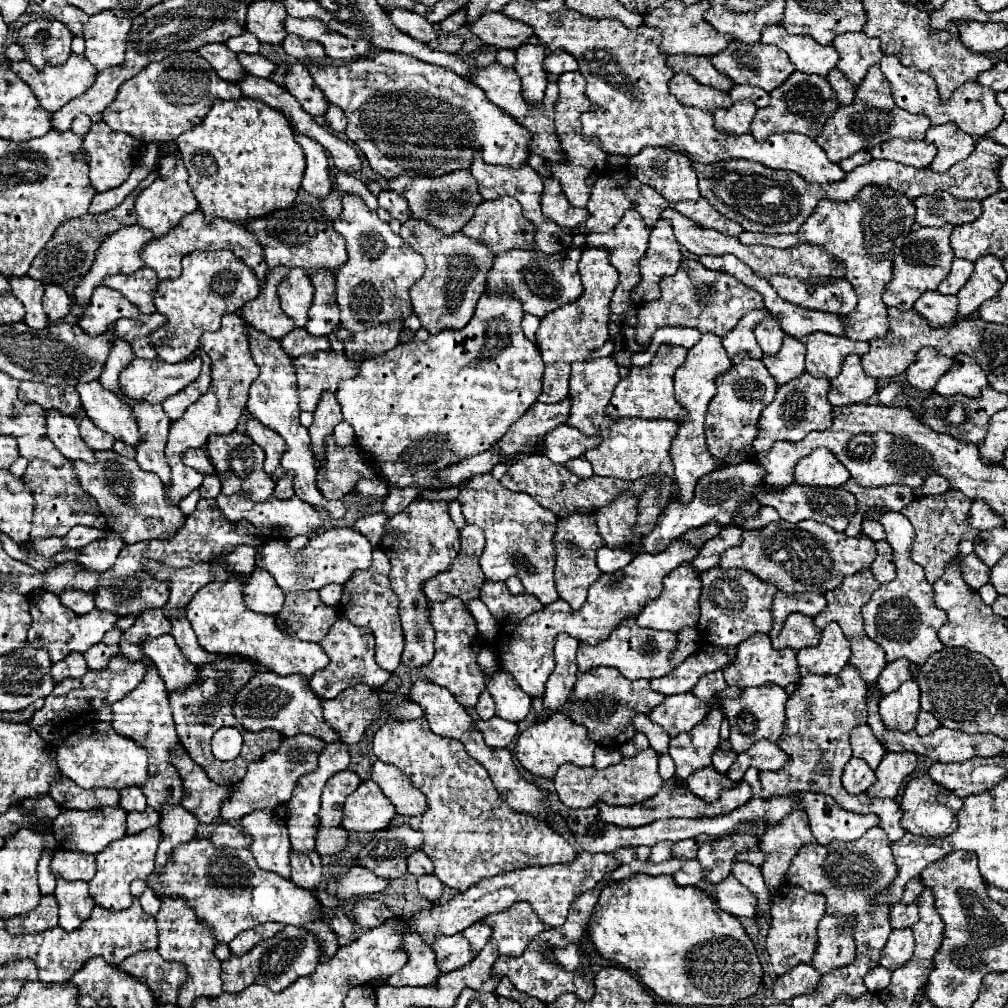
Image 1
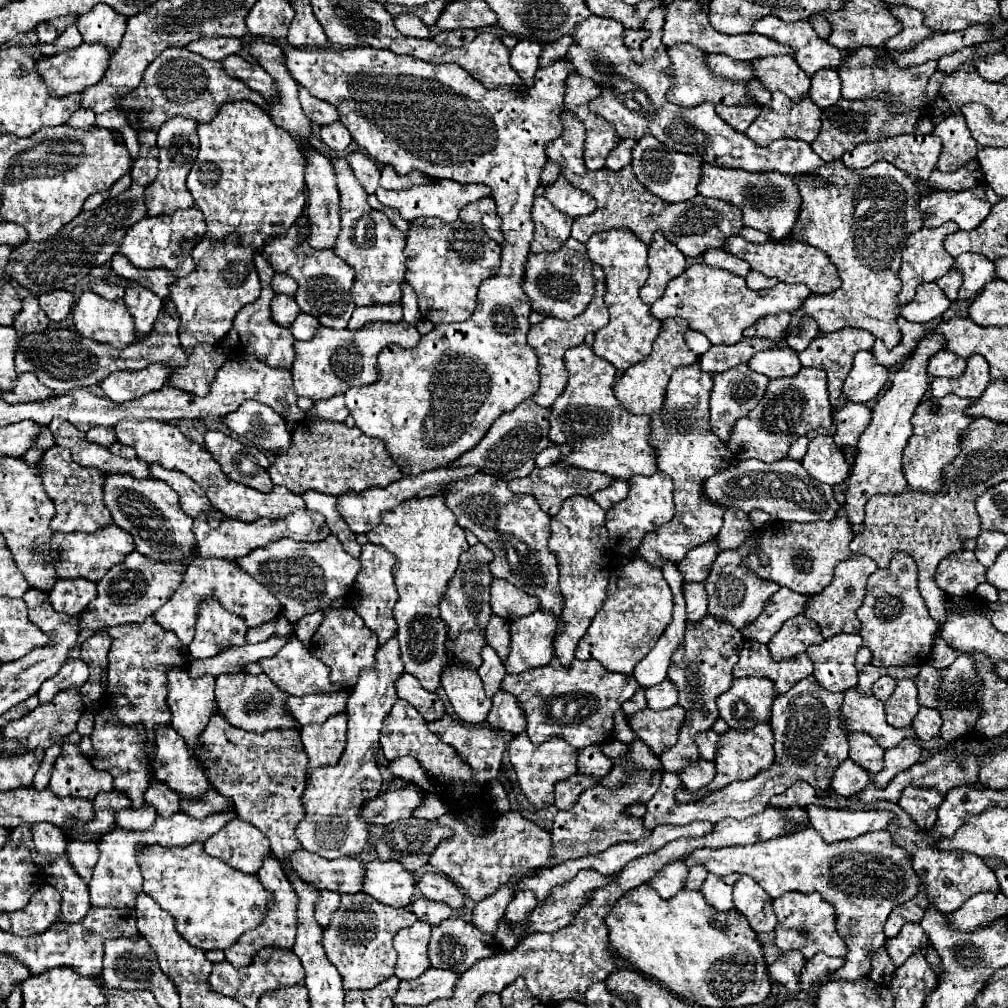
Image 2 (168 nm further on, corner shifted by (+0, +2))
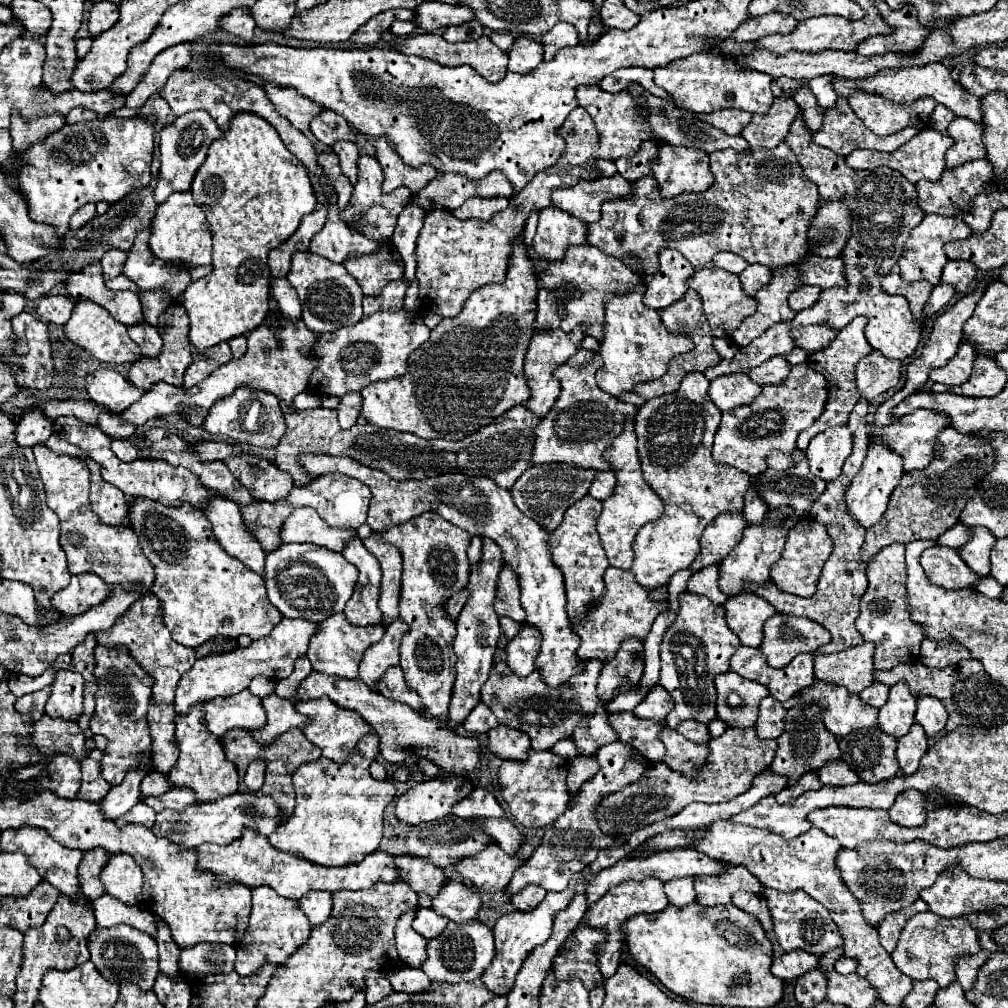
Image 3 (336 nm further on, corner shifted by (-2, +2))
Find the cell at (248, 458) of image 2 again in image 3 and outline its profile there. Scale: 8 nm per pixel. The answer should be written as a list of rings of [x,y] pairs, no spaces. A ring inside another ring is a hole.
[[[234,455],[224,465],[260,501],[278,501],[294,487],[288,473],[258,455]]]

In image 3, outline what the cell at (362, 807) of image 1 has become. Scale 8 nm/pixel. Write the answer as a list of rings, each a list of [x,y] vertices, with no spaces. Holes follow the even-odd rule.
[[[454,775],[422,781],[396,799],[394,815],[408,825],[442,819],[450,813],[450,807],[460,801],[460,797],[468,797],[472,789],[470,781]]]

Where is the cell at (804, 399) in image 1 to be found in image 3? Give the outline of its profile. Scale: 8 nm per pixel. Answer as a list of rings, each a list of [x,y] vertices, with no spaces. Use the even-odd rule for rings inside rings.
[[[808,365],[792,367],[788,379],[782,385],[764,385],[762,393],[754,403],[734,409],[732,413],[722,413],[720,429],[714,437],[714,459],[724,465],[738,467],[748,475],[758,475],[768,469],[768,455],[774,451],[792,453],[796,449],[798,435],[814,425],[814,421],[824,413],[828,399],[828,381],[824,375],[812,371]]]

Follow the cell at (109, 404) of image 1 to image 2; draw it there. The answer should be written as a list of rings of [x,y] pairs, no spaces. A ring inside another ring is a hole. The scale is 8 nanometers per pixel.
[[[122,421],[116,425],[118,441],[122,445],[134,447],[136,455],[148,463],[158,463],[164,469],[174,469],[182,471],[188,477],[192,477],[208,495],[210,503],[216,505],[226,517],[240,519],[240,521],[256,521],[256,517],[266,517],[266,519],[284,519],[286,515],[294,513],[296,509],[306,509],[304,501],[300,495],[284,489],[284,487],[274,487],[270,493],[260,493],[252,487],[244,487],[236,481],[230,481],[224,477],[220,465],[212,459],[212,455],[202,449],[198,443],[194,443],[190,437],[186,437],[178,427],[162,421]]]

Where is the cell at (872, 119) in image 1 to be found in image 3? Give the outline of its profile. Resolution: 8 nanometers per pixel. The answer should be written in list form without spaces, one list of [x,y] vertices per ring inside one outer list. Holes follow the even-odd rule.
[[[840,97],[832,109],[826,109],[826,113],[824,113],[824,123],[822,123],[820,131],[816,131],[816,133],[812,135],[812,141],[814,141],[816,145],[820,145],[820,147],[832,149],[834,153],[846,157],[846,155],[850,155],[854,149],[876,149],[876,151],[886,151],[886,153],[890,153],[890,151],[898,149],[902,143],[906,143],[910,137],[914,137],[914,135],[918,135],[918,133],[920,133],[918,127],[906,127],[906,129],[902,129],[902,131],[898,131],[898,133],[894,133],[894,135],[878,137],[878,135],[870,133],[870,129],[866,129],[866,125],[862,125],[862,121],[858,121],[858,117],[854,117],[854,111],[850,109],[846,97]]]

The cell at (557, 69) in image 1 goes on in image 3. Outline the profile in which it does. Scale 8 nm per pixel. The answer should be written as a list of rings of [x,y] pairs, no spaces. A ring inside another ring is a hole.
[[[558,23],[546,35],[542,35],[542,45],[544,45],[544,61],[550,61],[558,49],[578,45],[578,33],[574,25]]]

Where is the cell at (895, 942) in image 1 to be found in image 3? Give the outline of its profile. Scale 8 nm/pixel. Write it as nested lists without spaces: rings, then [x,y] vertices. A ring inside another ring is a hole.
[[[924,911],[914,915],[906,923],[900,941],[892,953],[892,961],[910,979],[934,979],[940,987],[948,987],[950,983],[956,981],[956,973],[954,973],[956,957],[964,953],[976,953],[978,947],[980,947],[978,935],[962,917],[946,919],[930,911]]]

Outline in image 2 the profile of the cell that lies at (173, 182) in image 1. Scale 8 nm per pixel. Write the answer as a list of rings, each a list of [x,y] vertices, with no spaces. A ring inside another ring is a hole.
[[[174,117],[174,121],[166,121],[158,129],[158,149],[160,149],[160,165],[158,165],[158,177],[156,181],[146,189],[146,207],[148,215],[162,215],[162,213],[174,213],[176,209],[188,209],[194,205],[192,195],[186,189],[186,177],[198,157],[198,121],[186,119],[186,117]]]

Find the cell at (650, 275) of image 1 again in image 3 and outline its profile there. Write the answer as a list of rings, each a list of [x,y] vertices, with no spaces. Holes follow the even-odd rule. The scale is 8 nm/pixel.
[[[662,249],[658,257],[660,257],[660,269],[648,279],[644,293],[644,305],[656,311],[680,299],[688,291],[686,277],[694,275],[692,265],[682,257],[682,253],[674,249]]]

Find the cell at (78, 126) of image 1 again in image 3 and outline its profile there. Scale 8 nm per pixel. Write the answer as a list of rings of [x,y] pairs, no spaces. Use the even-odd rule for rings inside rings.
[[[78,107],[78,109],[72,109],[72,111],[66,115],[66,123],[80,123],[80,121],[86,121],[86,119],[96,119],[96,117],[98,117],[98,115],[96,115],[94,111]]]

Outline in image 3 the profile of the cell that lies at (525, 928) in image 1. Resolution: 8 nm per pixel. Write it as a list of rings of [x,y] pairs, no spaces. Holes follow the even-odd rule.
[[[528,885],[526,889],[522,889],[512,897],[512,907],[516,911],[536,909],[536,905],[544,899],[544,895],[546,895],[546,889],[538,889],[538,885]]]

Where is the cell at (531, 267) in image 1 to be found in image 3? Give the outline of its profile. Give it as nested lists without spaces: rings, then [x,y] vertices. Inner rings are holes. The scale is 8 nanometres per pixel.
[[[574,245],[568,247],[562,261],[548,261],[548,267],[538,273],[538,285],[542,289],[554,291],[556,301],[564,305],[566,315],[560,323],[560,329],[572,331],[580,323],[588,323],[586,333],[592,337],[602,337],[604,321],[604,297],[606,293],[626,293],[634,289],[640,279],[620,261],[614,259],[592,245]]]

